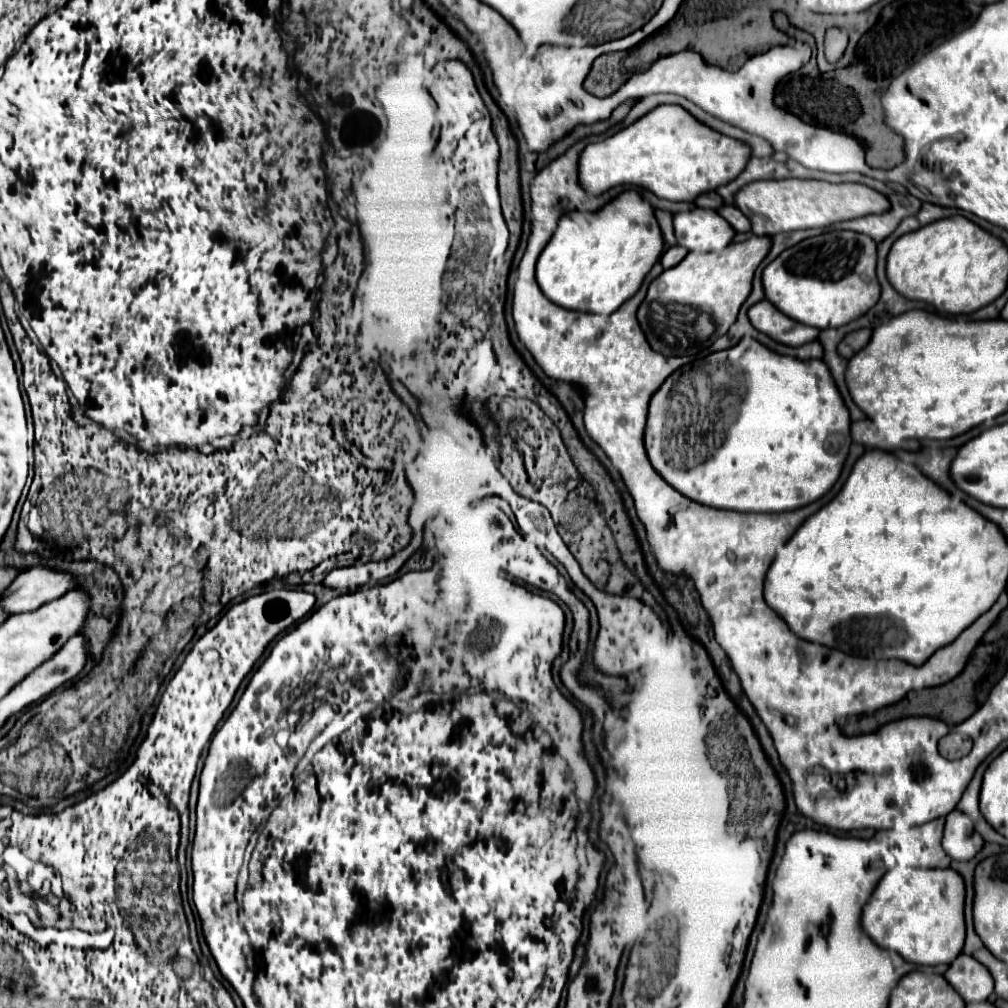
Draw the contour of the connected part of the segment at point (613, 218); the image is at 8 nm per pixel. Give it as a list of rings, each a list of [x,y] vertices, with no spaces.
[[[629,189],[629,191],[623,191],[619,197],[611,199],[599,211],[593,211],[593,213],[571,211],[559,219],[559,225],[551,241],[547,243],[547,247],[541,251],[537,259],[537,283],[553,303],[565,309],[611,315],[637,293],[645,275],[661,257],[663,247],[665,247],[665,241],[663,241],[661,227],[655,219],[655,209],[651,207],[649,201],[643,199],[639,191]]]

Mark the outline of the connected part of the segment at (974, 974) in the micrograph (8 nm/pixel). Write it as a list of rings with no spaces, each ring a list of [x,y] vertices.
[[[959,955],[947,969],[945,979],[955,987],[957,993],[971,1001],[985,1001],[993,993],[993,977],[985,965],[971,955]]]

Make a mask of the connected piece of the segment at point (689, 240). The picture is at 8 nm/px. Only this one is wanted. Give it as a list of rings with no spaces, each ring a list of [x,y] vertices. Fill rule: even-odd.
[[[701,207],[675,213],[673,227],[677,243],[699,253],[721,251],[735,237],[735,229],[717,211]]]

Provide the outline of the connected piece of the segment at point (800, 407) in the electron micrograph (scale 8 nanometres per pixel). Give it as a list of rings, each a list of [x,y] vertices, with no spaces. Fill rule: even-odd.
[[[743,337],[735,347],[711,353],[699,363],[685,365],[677,369],[671,377],[665,379],[665,383],[659,387],[659,391],[653,395],[651,405],[649,405],[649,419],[647,419],[647,429],[645,429],[645,447],[649,453],[649,461],[655,469],[659,469],[659,475],[673,485],[679,493],[685,497],[717,507],[717,509],[731,509],[731,511],[743,511],[743,513],[779,513],[779,511],[793,511],[799,507],[805,507],[819,497],[823,497],[839,479],[843,463],[847,459],[851,445],[851,419],[849,419],[849,409],[845,407],[845,401],[833,381],[833,375],[829,367],[821,359],[811,359],[811,361],[801,361],[795,357],[779,355],[753,337]]]

